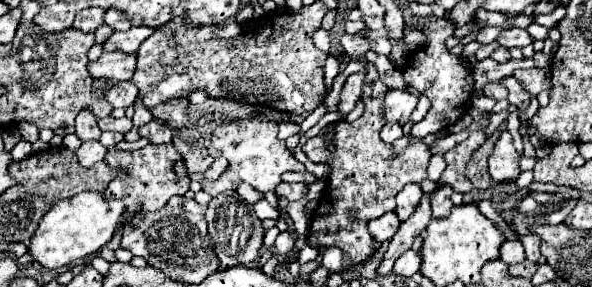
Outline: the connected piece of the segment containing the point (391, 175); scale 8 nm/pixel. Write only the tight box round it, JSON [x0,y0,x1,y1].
[302,62,432,266]

